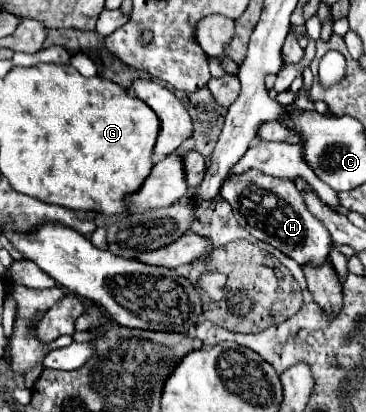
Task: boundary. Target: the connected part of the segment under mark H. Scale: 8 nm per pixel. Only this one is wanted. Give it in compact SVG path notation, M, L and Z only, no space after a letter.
M246 171L242 175L230 175L224 181L220 195L232 205L234 217L252 237L270 243L300 265L320 265L328 259L332 239L320 221L310 215L290 179L276 179L260 171Z

